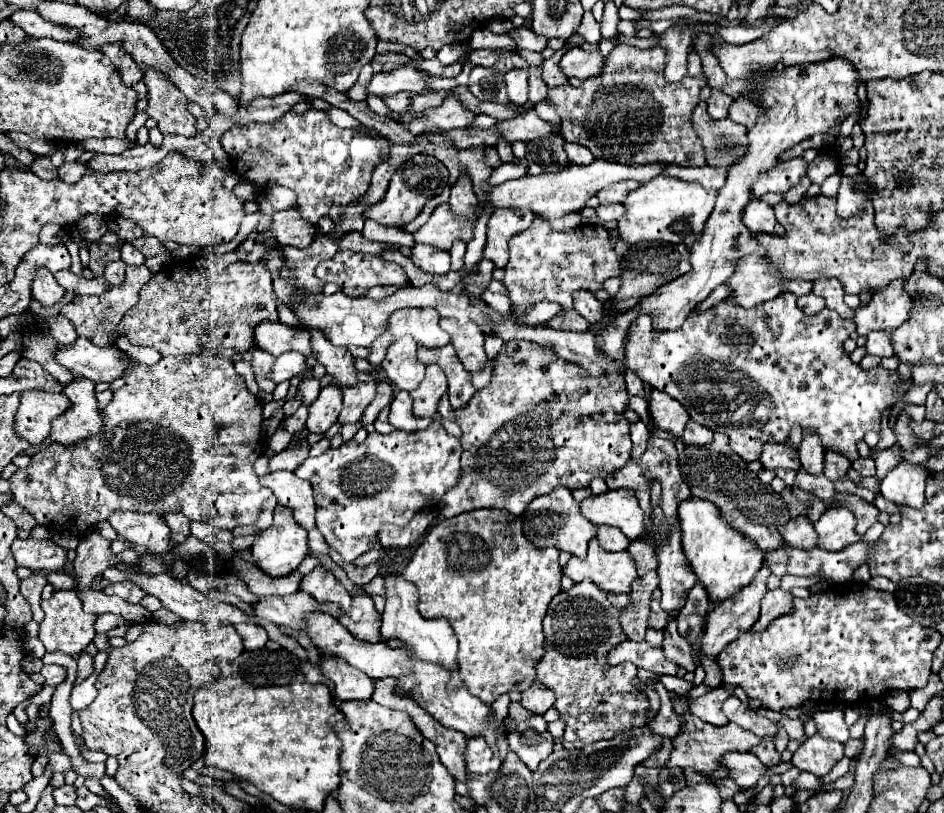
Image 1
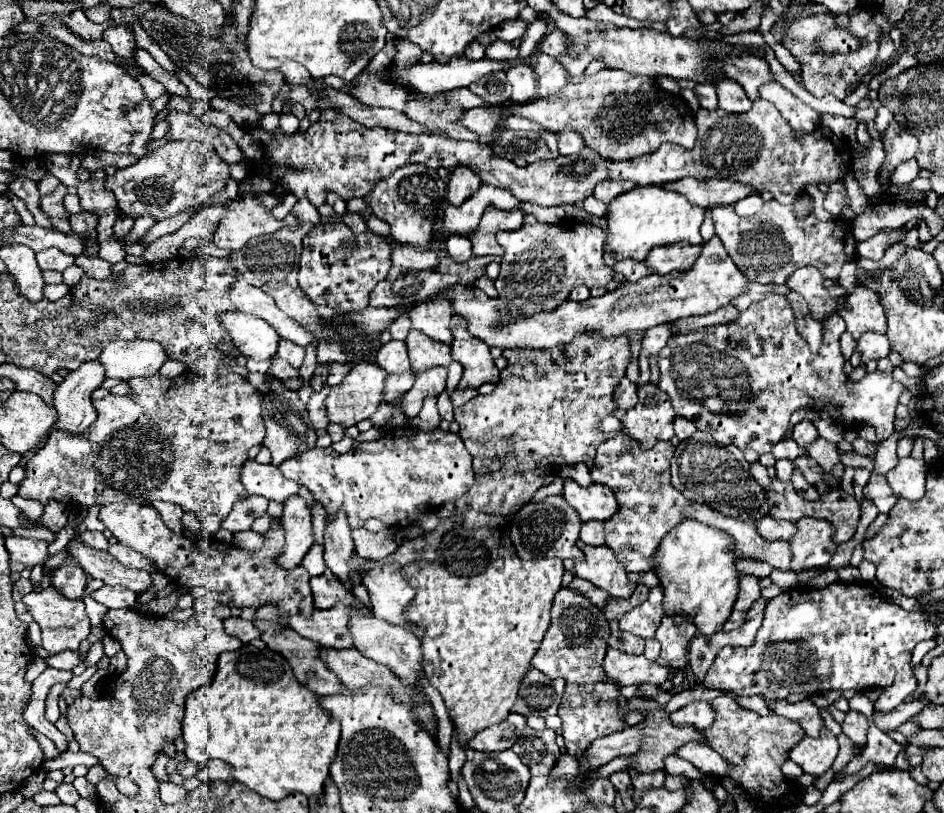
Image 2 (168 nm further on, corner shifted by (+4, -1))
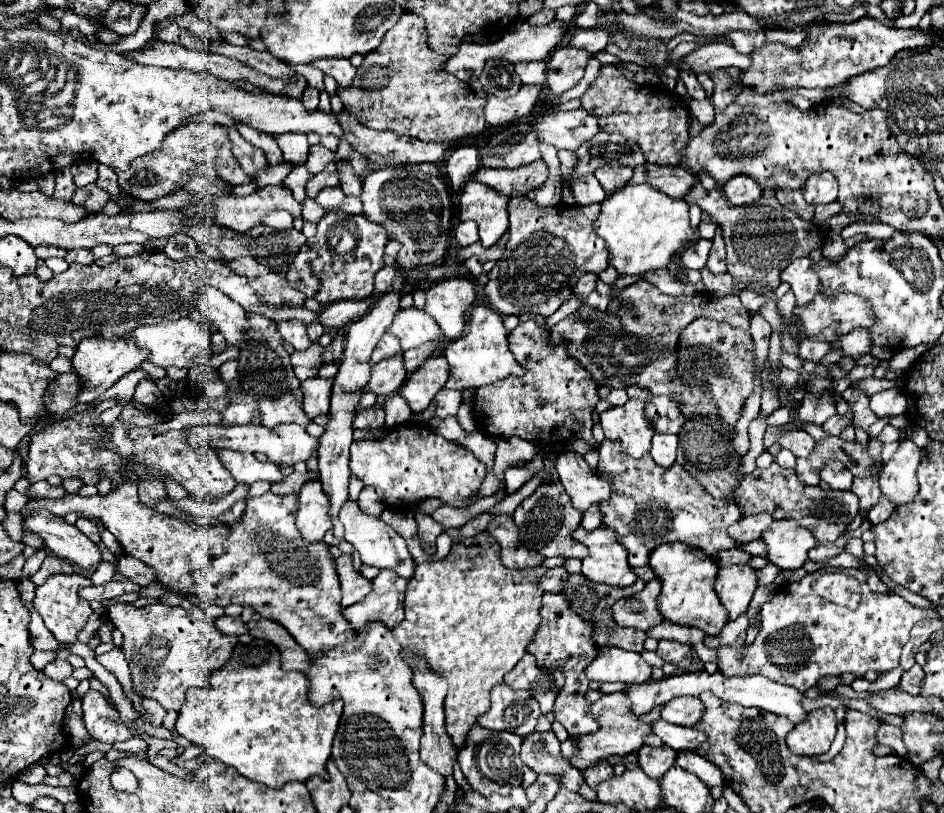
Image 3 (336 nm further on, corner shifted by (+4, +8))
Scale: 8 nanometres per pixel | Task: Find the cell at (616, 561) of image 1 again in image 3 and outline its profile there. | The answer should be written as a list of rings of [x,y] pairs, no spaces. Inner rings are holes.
[[[577,528],[573,538],[587,546],[589,556],[583,560],[583,576],[593,582],[603,582],[609,586],[631,586],[637,576],[633,574],[627,562],[627,548],[617,544],[611,528],[597,528],[587,532],[585,528]]]

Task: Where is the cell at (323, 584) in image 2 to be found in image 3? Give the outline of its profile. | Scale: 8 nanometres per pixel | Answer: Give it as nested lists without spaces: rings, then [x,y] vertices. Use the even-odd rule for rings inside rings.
[[[351,554],[337,558],[337,574],[341,580],[341,590],[343,590],[343,600],[341,600],[343,608],[355,604],[357,600],[363,600],[371,592],[371,580],[367,580],[361,572],[353,568]]]

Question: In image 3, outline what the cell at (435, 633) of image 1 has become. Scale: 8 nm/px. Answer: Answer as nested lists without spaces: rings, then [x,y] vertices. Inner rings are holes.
[[[347,500],[345,502],[345,508],[341,508],[339,512],[339,520],[345,528],[345,540],[353,544],[353,548],[361,554],[361,560],[363,564],[371,564],[371,566],[377,566],[377,568],[389,568],[389,570],[395,570],[399,576],[403,578],[409,578],[413,576],[413,568],[415,568],[415,562],[405,546],[405,540],[391,528],[387,526],[381,518],[377,516],[369,516],[365,514],[357,500]]]

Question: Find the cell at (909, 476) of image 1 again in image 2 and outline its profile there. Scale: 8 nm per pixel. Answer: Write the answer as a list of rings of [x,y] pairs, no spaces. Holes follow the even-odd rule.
[[[905,457],[885,475],[895,497],[907,501],[919,501],[925,493],[925,475],[927,465],[923,459]]]

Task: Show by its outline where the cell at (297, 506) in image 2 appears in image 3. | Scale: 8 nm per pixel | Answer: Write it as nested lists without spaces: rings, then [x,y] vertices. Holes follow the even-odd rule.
[[[313,478],[305,482],[299,492],[299,514],[297,514],[297,528],[307,542],[323,540],[325,532],[329,530],[329,498],[321,492],[321,480]]]

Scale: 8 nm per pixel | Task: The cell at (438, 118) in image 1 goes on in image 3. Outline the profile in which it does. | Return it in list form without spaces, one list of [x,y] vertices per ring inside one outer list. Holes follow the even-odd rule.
[[[523,86],[515,96],[501,100],[497,96],[487,96],[485,104],[485,120],[489,126],[509,124],[517,118],[533,114],[543,86]]]

